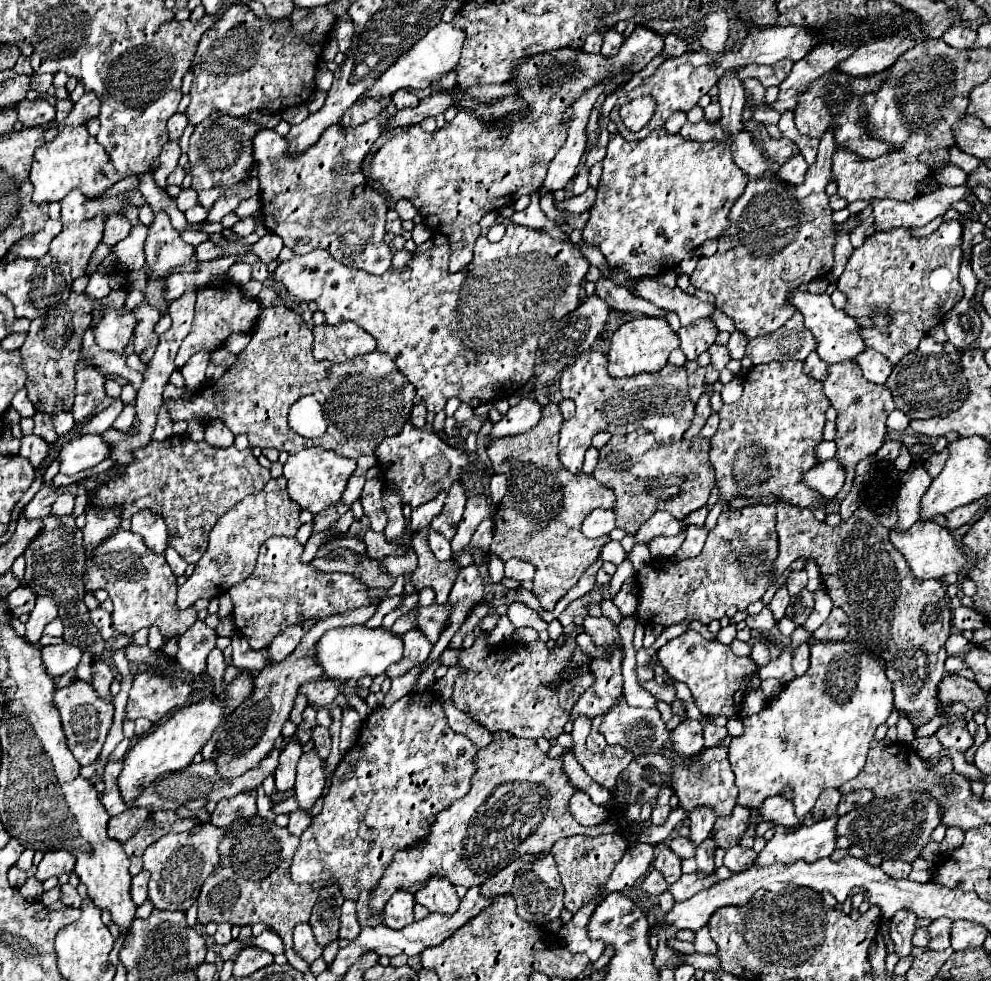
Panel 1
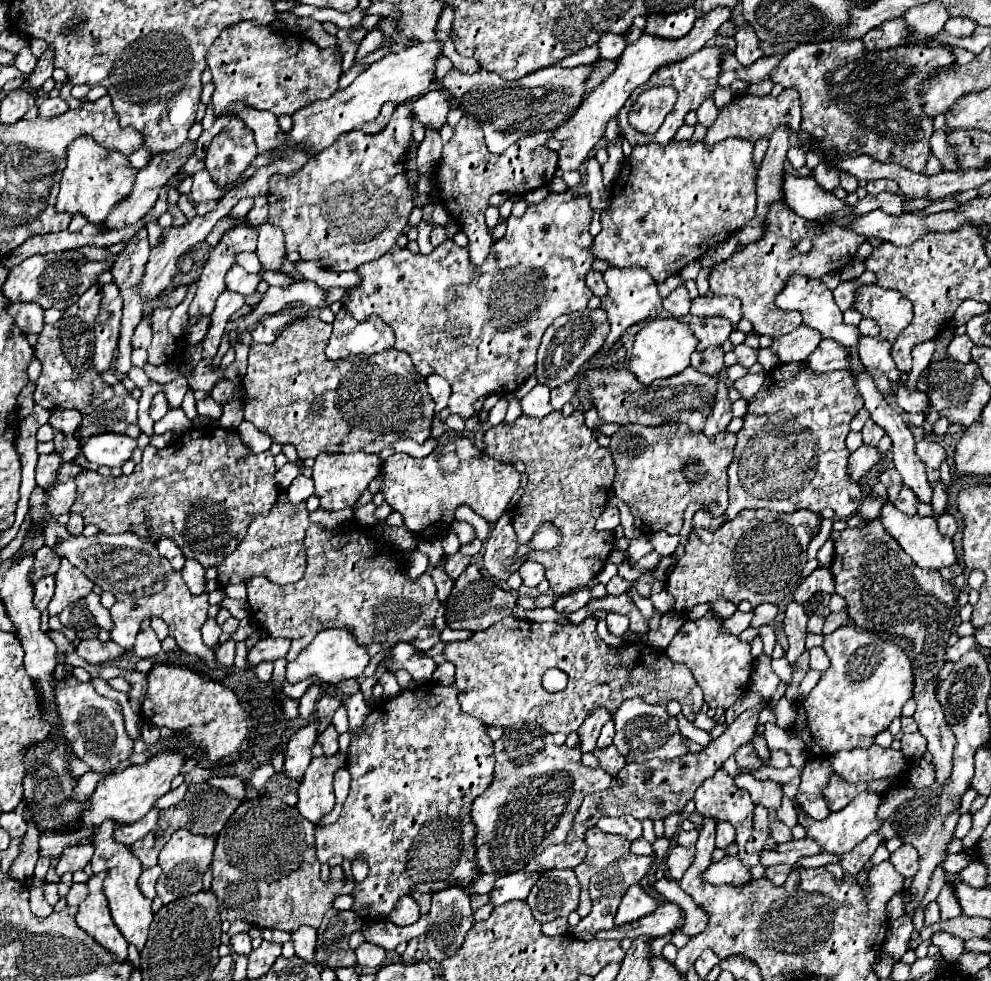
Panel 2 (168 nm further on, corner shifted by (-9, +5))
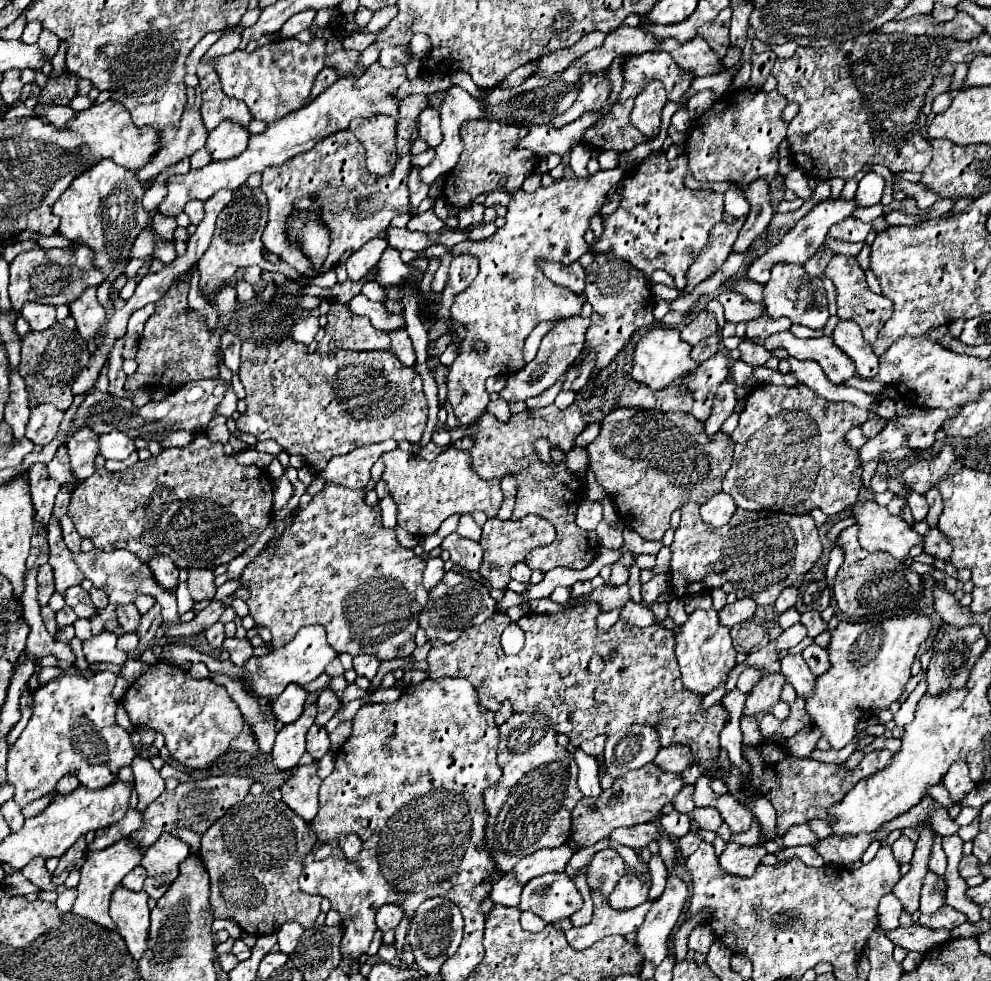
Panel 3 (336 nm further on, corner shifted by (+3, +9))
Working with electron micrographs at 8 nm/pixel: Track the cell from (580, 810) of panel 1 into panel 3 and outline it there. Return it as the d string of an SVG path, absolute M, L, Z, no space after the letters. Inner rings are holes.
M637 824L637 826L633 826L633 828L617 828L617 830L613 830L613 834L611 834L611 838L613 840L617 840L617 842L621 842L621 844L625 844L625 846L629 846L629 848L637 848L637 850L641 850L641 848L647 848L651 842L655 842L655 840L659 840L659 836L667 836L665 832L661 832L655 824Z

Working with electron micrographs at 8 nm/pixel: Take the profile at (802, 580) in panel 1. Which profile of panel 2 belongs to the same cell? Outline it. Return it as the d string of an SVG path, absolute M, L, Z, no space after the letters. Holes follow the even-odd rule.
M817 568L813 570L797 588L793 600L803 604L813 592L835 592L835 584L833 584L833 574L829 568Z

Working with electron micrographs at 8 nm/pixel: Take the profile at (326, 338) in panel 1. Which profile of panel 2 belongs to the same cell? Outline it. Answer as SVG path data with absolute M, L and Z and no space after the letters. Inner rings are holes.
M341 310L333 320L333 334L325 354L329 360L343 360L377 354L393 348L393 344L393 330L379 316L371 316L359 322Z

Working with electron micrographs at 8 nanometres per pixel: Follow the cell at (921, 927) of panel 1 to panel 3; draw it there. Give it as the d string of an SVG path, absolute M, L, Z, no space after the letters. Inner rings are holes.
M927 872L925 880L923 880L923 890L921 890L921 912L931 914L935 910L939 910L945 904L945 890L947 890L947 882L945 876L937 876L935 872Z

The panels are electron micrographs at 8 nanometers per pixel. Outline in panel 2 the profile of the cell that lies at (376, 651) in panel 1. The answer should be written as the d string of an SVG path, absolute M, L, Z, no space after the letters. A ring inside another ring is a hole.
M329 628L329 630L321 630L313 642L297 656L297 660L287 664L287 680L291 684L305 680L307 676L317 676L323 682L329 684L339 684L345 682L349 678L359 678L363 676L363 670L369 666L369 652L365 644L357 644L357 638L353 638L353 632L345 630L345 628Z

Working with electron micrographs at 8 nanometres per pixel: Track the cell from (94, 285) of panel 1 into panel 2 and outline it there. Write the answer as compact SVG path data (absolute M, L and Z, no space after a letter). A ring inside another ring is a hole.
M115 282L105 284L101 300L101 312L95 322L95 352L93 352L93 368L99 374L111 370L115 354L117 354L117 336L121 322L121 292Z

